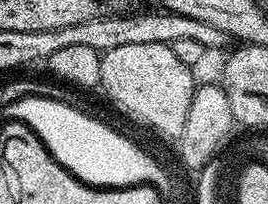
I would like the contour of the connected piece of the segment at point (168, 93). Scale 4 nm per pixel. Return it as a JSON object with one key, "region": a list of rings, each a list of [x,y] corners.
{"region":[[[124,44],[124,48],[112,48],[102,54],[101,89],[106,90],[110,102],[126,118],[163,134],[166,138],[178,140],[182,137],[185,120],[188,119],[189,105],[192,104],[196,83],[191,67],[180,64],[176,52],[164,44]]]}

